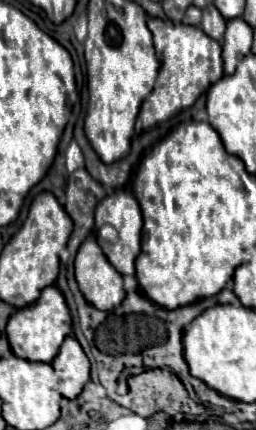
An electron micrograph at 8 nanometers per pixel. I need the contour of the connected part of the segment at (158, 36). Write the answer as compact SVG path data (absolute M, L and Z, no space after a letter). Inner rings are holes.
M150 18L148 28L154 36L154 50L160 60L160 72L156 78L156 88L150 92L148 100L142 104L136 128L146 132L156 124L172 118L176 112L190 108L216 80L224 76L220 44L208 38L200 28L186 24L170 24L160 18Z

